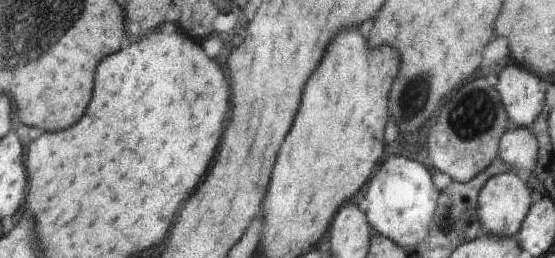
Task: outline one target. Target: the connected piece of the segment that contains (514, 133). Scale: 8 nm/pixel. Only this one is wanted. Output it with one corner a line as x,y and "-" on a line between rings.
511,126
501,138
499,157
510,169
517,169
519,173
531,175
529,169
537,163
537,139
531,133
529,127

